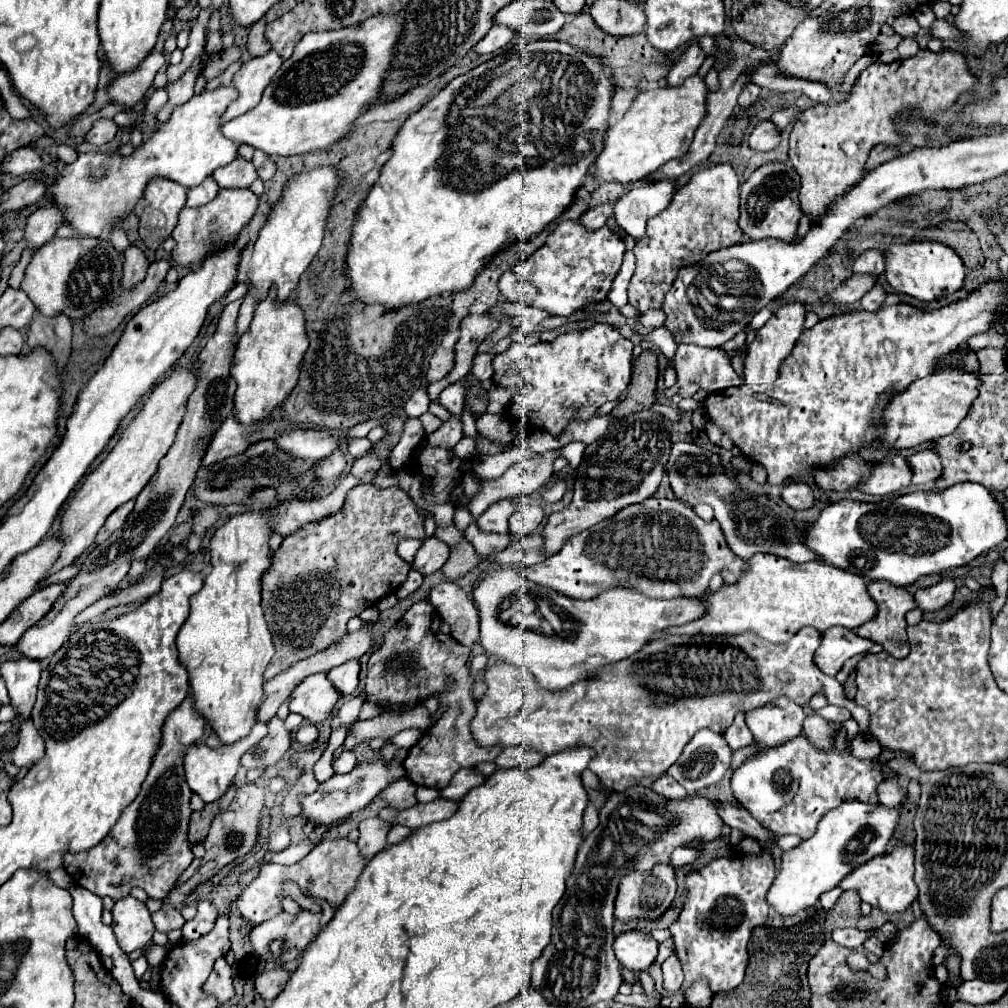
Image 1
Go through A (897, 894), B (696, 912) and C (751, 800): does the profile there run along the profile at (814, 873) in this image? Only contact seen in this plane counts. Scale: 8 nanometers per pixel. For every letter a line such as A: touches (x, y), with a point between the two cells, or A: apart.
A: touches (858, 866)
B: touches (768, 890)
C: touches (820, 820)

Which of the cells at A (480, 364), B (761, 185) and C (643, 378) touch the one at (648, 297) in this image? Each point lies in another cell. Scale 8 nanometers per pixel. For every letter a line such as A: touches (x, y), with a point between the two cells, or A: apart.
A: apart
B: touches (739, 207)
C: apart

